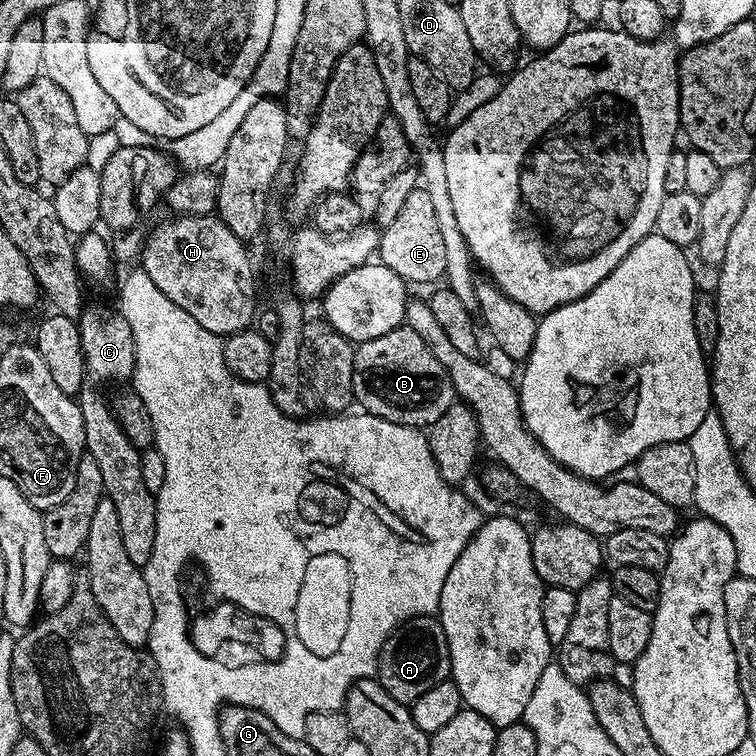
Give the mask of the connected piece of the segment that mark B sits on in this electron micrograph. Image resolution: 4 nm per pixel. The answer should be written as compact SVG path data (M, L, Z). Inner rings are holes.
M401 326L390 330L390 334L382 334L382 338L370 338L361 340L355 345L353 354L353 394L355 403L361 404L363 411L370 416L381 416L384 420L389 420L395 424L404 424L408 428L418 428L427 430L432 427L446 410L457 399L454 386L448 377L448 371L434 358L430 346L414 334L406 326Z

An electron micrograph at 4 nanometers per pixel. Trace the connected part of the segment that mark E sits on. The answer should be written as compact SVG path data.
M418 186L413 187L413 192L405 194L400 209L392 216L392 221L386 226L383 225L378 260L412 286L432 286L445 279L446 245L442 239L442 229L438 227L434 201L431 200L430 194L426 194L426 190Z

